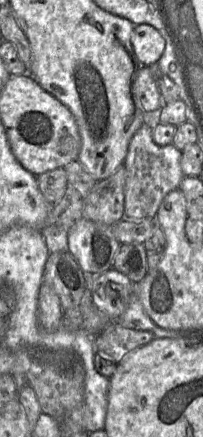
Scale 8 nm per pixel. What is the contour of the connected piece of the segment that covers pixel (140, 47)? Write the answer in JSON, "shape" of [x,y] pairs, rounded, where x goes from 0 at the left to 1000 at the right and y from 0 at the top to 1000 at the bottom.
{"shape":[[[685,55],[655,64],[650,105],[685,146],[744,151],[768,146],[798,128],[813,94],[759,62]]]}

